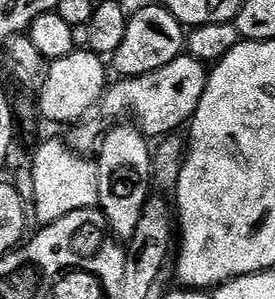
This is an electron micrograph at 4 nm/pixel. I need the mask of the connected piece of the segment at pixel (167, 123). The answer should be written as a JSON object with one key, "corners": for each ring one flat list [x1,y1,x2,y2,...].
{"corners":[[188,55,176,57,168,66,160,66,152,74,131,76,119,79,119,84,111,83,98,101,96,116,106,123,114,126,125,121,131,112,133,123,147,138,166,138,178,127,189,125,194,119,196,110,200,106,200,98,204,98,206,81,208,79,207,65,201,64,196,58]]}

